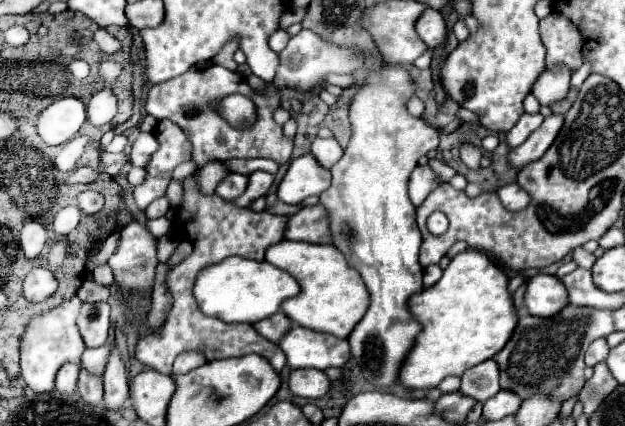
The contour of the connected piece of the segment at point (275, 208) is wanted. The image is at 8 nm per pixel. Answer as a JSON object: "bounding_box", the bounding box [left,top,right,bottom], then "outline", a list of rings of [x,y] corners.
{"bounding_box":[267,194,303,214],"outline":[[[269,194],[267,196],[267,210],[271,214],[295,214],[295,210],[303,208],[303,204],[297,204],[297,206],[291,206],[291,204],[285,204],[285,202],[279,202],[279,198],[275,194]]]}

